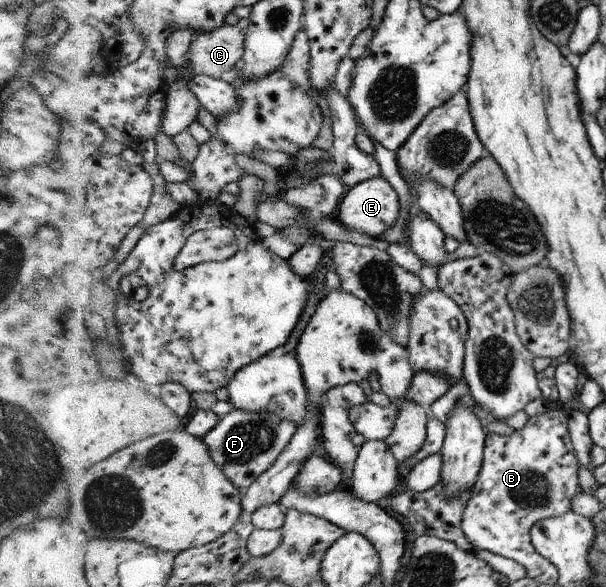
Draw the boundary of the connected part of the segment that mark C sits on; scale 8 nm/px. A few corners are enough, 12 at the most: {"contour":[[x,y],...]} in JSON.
{"contour":[[246,29],[201,32],[190,73],[228,78],[246,55]]}

